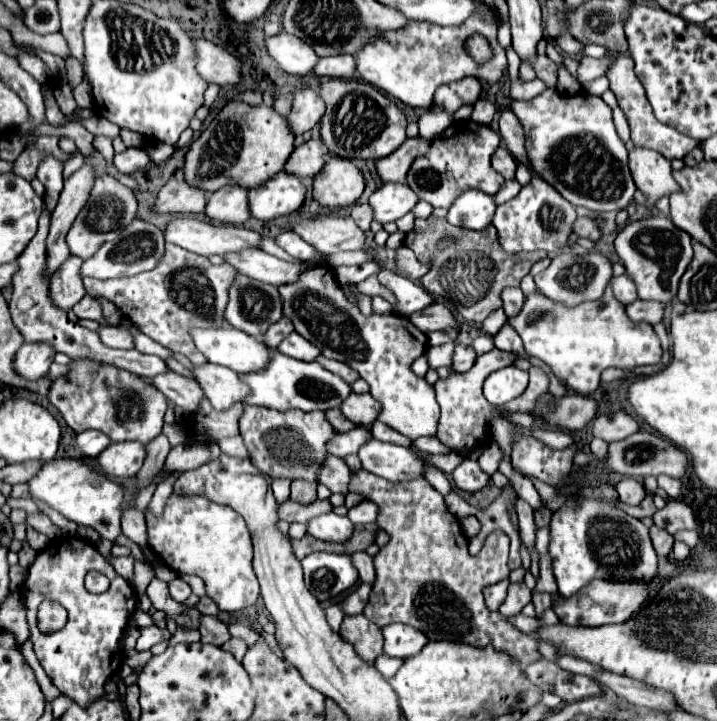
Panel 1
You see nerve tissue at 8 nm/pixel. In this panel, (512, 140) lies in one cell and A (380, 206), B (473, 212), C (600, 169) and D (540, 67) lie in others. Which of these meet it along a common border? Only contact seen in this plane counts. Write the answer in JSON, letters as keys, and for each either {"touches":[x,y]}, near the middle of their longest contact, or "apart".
{"A":"apart","B":"apart","C":{"touches":[524,134]},"D":"apart"}

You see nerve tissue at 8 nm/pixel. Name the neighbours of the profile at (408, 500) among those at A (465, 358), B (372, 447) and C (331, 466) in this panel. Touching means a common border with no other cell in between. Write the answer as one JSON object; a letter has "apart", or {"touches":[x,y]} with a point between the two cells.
{"A":"apart","B":{"touches":[388,479]},"C":{"touches":[350,481]}}

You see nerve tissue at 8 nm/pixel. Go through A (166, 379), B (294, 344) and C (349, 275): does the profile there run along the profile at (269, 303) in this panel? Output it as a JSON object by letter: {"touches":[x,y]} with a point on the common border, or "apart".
{"A":"apart","B":"apart","C":"apart"}

